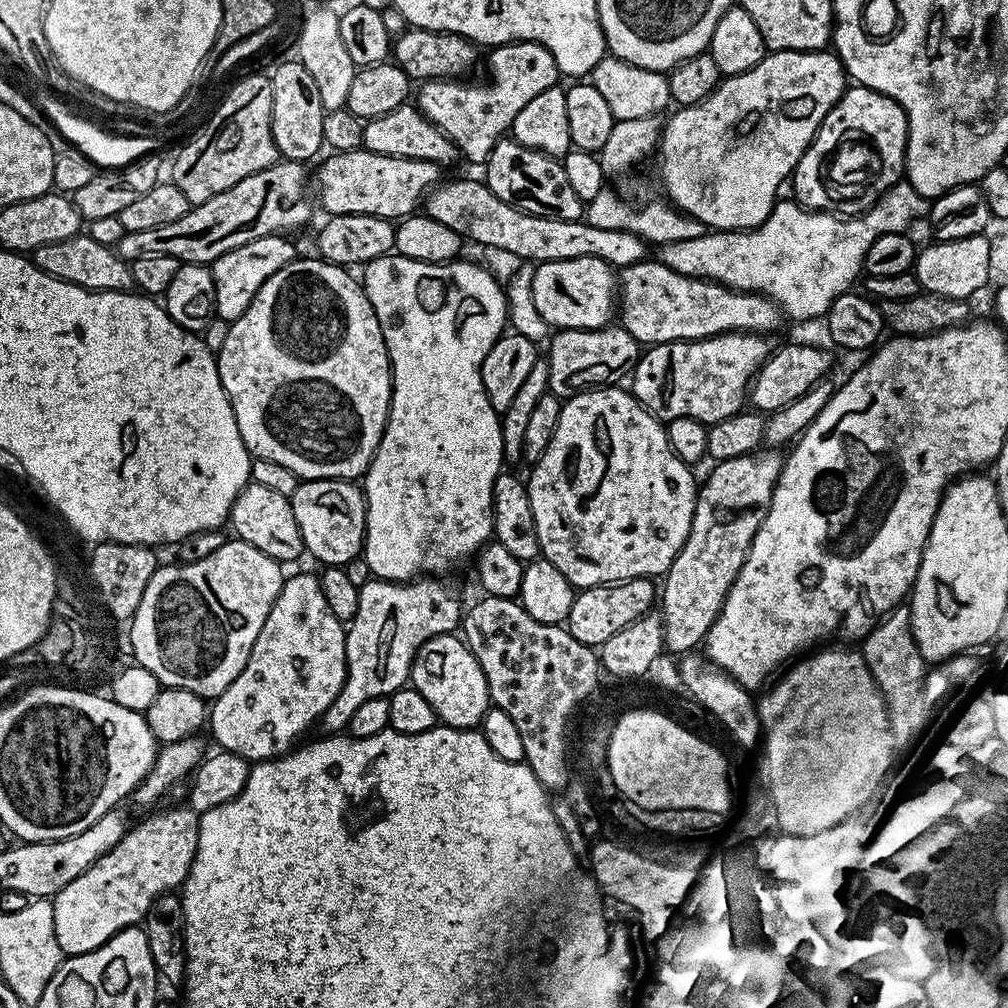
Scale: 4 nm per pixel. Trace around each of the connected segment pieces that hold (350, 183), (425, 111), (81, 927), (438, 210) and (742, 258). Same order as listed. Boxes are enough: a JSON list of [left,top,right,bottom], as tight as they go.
[[316,150,441,221],[414,40,562,165],[52,750,249,957],[423,180,649,270],[658,182,930,320]]

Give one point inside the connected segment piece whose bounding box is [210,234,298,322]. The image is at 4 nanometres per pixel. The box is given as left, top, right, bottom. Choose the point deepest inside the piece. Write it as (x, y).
(238, 275)

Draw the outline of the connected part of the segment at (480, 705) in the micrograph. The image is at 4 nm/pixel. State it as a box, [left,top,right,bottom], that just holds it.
[410,634,490,729]

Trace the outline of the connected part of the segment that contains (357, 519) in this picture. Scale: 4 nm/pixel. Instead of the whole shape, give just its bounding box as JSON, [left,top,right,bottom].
[290,480,364,566]

